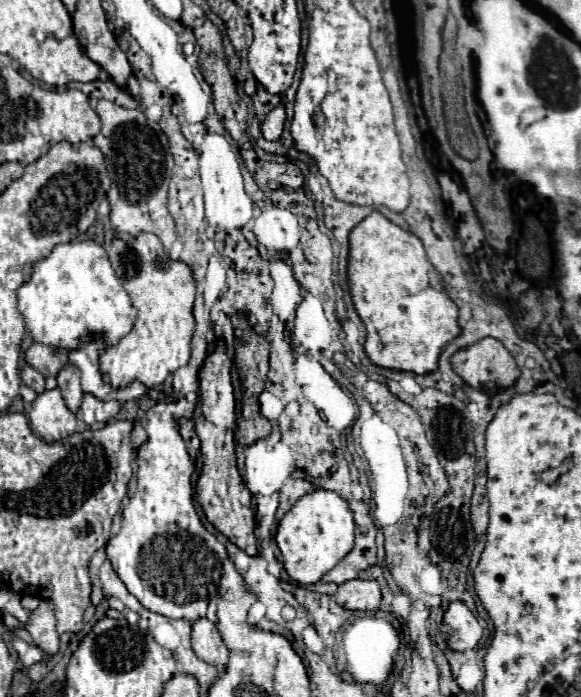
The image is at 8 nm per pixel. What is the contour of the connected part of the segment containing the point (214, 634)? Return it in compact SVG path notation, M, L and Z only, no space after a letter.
M200 618L192 624L192 648L198 658L212 666L224 666L228 662L228 648L208 618Z

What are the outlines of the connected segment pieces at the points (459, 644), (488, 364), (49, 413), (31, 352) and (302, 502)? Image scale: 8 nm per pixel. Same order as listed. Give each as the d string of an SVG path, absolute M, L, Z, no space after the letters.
M456 600L450 602L448 610L444 612L442 636L452 650L462 652L468 648L476 648L476 644L482 638L482 626L478 624L470 608L464 602Z
M484 338L468 348L460 348L450 358L452 370L472 388L506 388L516 382L520 370L512 354L496 338Z
M58 388L42 392L28 414L30 428L48 444L66 440L76 432L76 416L66 408Z
M34 342L26 350L26 362L46 378L46 376L56 376L64 368L68 358L64 352L54 352L52 348Z
M316 490L302 496L280 520L276 544L282 552L286 572L298 584L314 584L330 572L354 546L354 518L348 502L330 490Z

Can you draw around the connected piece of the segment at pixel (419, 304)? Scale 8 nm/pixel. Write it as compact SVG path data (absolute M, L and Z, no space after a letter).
M372 210L362 222L358 222L350 232L350 254L348 254L348 284L354 308L366 326L366 354L382 368L410 370L416 374L426 374L436 370L438 356L450 340L460 334L458 308L448 298L444 288L434 288L428 284L432 264L428 262L422 242L408 230L402 230L378 210Z

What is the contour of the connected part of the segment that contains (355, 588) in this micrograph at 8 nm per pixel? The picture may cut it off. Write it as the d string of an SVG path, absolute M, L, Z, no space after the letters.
M348 580L338 586L334 600L348 610L376 612L380 608L382 592L376 580Z

